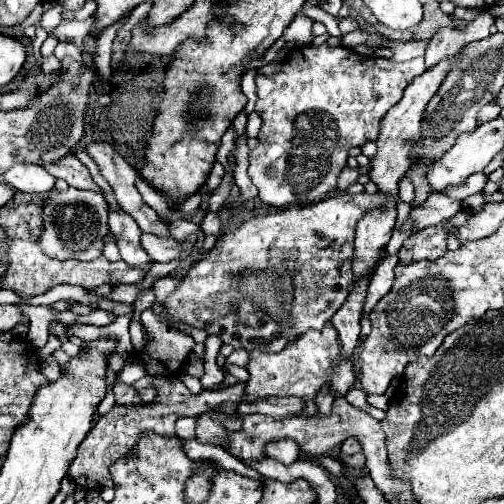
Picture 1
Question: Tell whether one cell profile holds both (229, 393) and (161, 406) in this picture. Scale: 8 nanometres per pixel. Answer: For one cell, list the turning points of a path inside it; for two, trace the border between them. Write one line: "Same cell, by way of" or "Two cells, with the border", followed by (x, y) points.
Same cell, by way of (205, 396), (197, 404)

